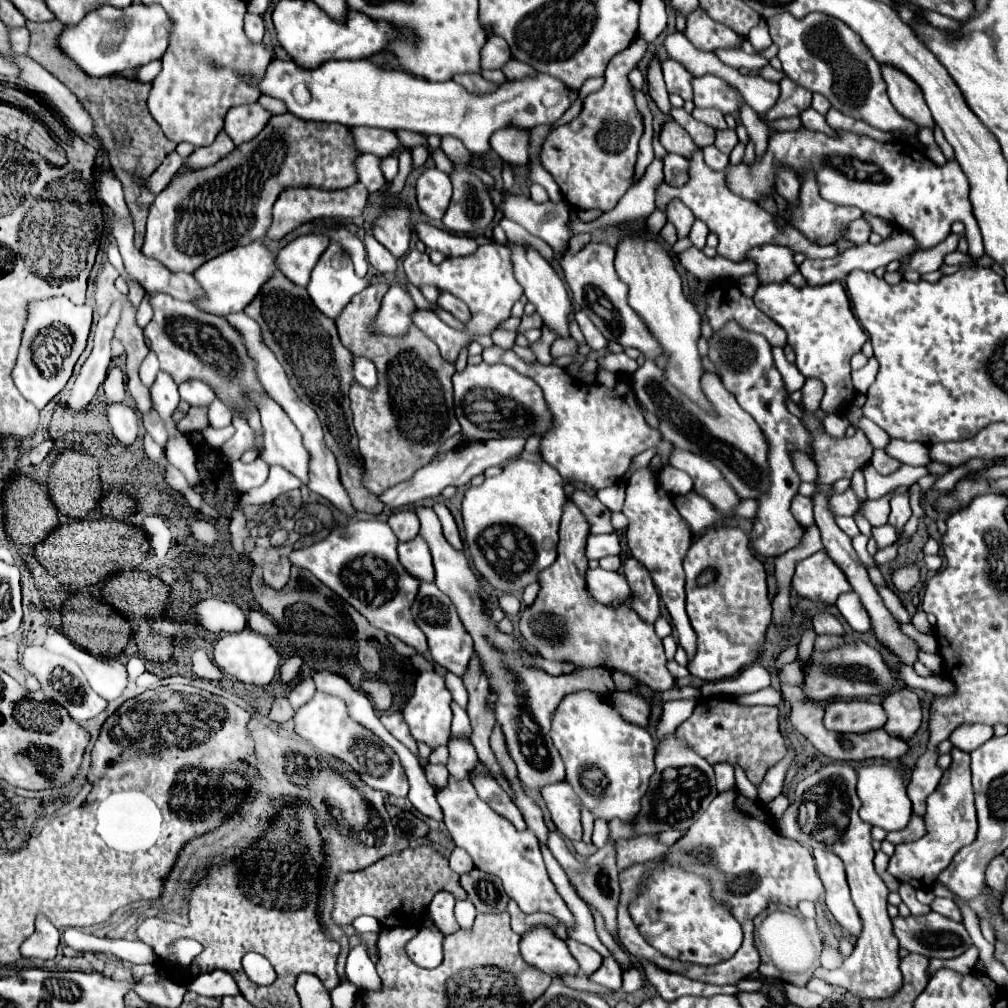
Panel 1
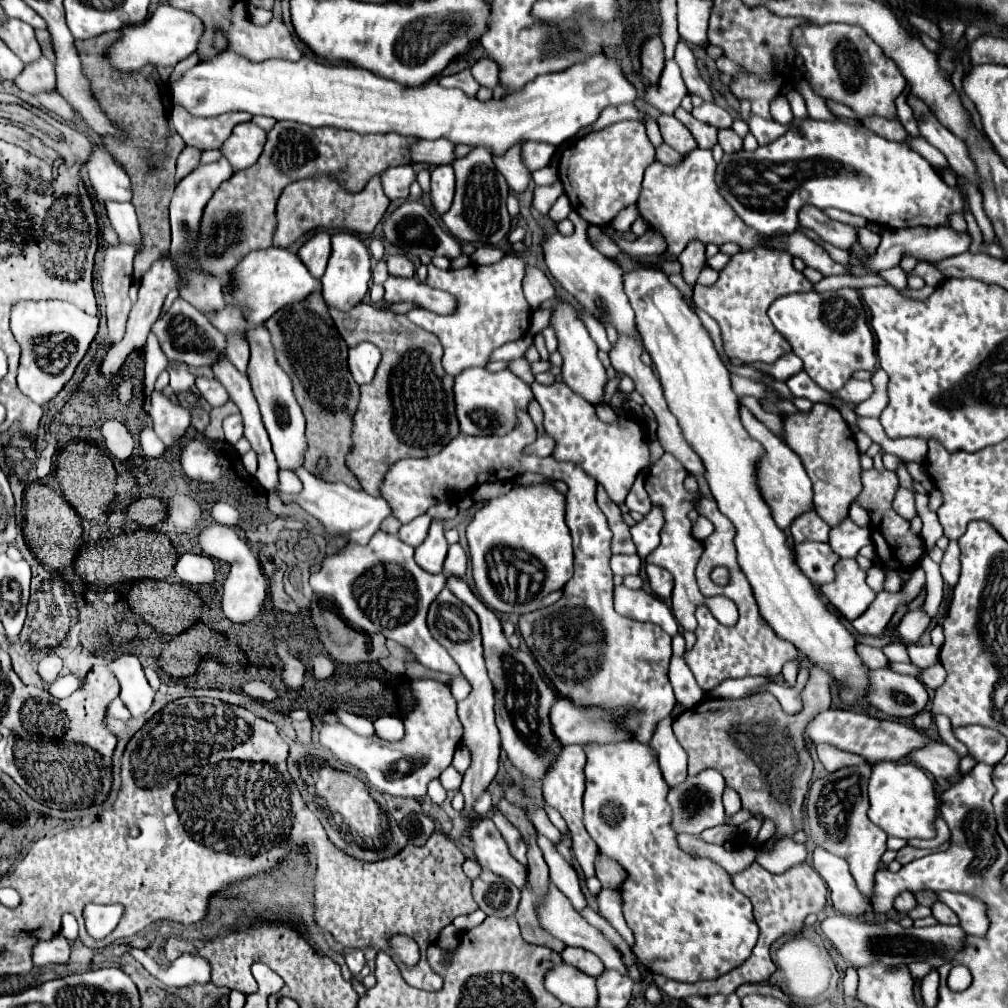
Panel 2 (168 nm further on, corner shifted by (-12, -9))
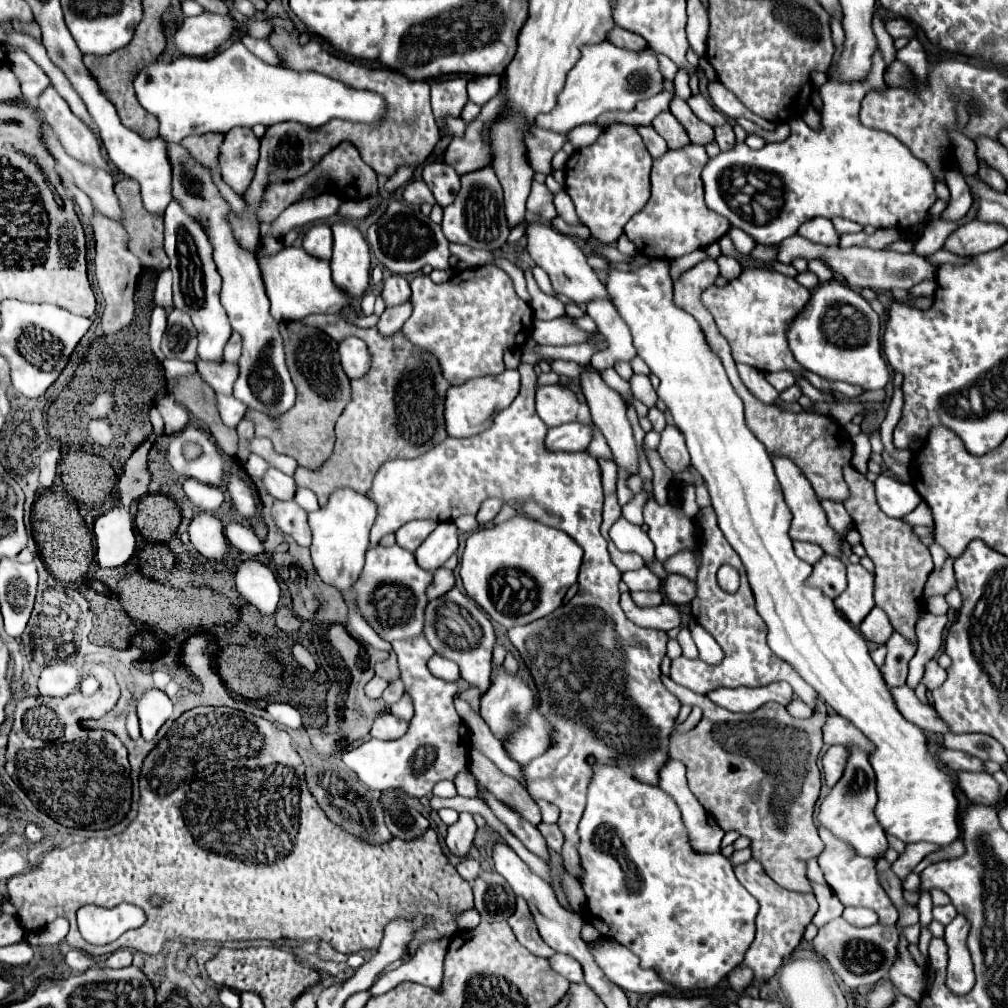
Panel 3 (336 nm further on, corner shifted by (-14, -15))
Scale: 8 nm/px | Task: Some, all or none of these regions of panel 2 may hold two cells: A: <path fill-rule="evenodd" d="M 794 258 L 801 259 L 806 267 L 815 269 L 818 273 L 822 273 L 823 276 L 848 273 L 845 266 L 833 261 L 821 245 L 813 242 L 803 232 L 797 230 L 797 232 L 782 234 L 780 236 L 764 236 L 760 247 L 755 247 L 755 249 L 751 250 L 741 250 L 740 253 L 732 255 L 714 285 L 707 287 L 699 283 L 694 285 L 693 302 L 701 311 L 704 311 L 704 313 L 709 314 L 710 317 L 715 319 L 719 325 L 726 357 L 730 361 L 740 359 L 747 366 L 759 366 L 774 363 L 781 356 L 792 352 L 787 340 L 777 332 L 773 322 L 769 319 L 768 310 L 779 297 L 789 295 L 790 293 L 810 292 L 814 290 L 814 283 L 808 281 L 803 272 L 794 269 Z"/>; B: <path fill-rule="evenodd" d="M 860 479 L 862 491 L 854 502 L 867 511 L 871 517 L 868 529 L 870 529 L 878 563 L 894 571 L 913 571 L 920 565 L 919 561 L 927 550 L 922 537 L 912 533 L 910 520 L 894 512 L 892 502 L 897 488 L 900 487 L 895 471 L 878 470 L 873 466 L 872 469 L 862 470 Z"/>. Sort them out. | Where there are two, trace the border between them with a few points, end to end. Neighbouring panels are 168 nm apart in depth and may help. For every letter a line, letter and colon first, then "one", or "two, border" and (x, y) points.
A: two, border (761, 246), (773, 251), (787, 251), (794, 257)
B: one

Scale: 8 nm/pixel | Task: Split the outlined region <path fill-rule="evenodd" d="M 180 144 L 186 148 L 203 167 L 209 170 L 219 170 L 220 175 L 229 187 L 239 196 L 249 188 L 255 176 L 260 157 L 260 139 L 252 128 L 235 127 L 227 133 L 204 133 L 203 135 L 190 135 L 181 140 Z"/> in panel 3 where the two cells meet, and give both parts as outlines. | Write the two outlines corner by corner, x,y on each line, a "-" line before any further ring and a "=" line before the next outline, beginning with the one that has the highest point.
235,127
224,133
218,159
220,175
239,196
249,188
260,157
260,139
252,128
=
204,133
203,135
190,135
181,140
180,144
186,148
203,167
215,171
219,167
218,159
220,146
224,141
224,133

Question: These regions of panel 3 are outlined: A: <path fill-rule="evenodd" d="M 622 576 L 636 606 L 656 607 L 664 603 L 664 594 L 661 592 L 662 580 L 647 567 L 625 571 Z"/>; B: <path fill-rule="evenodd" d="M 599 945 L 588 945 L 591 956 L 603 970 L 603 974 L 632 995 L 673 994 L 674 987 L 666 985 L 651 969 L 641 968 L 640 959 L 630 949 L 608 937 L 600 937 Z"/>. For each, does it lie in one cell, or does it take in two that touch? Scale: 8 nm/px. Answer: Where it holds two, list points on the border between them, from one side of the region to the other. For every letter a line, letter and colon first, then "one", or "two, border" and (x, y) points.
A: two, border (660, 590), (633, 590), (630, 592)
B: one

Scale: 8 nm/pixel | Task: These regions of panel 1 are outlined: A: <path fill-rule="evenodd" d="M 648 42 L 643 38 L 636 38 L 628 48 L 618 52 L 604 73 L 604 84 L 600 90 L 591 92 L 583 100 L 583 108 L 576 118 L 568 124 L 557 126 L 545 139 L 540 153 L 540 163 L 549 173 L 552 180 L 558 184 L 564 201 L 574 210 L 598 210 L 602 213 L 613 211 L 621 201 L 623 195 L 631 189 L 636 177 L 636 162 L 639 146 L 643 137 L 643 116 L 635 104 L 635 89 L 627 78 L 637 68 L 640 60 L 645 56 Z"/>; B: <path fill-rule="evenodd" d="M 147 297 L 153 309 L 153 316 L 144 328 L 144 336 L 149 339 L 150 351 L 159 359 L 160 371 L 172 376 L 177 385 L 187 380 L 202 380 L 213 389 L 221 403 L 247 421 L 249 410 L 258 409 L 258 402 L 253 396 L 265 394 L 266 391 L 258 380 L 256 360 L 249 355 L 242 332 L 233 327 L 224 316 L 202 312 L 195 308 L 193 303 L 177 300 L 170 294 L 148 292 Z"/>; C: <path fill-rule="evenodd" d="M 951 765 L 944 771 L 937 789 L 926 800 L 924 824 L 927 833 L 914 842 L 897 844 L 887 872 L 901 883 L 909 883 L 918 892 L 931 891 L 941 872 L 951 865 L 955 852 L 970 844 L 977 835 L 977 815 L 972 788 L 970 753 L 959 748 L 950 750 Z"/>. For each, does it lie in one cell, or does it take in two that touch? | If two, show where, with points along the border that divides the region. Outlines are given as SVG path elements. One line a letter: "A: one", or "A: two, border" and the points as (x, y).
A: one
B: one
C: one

